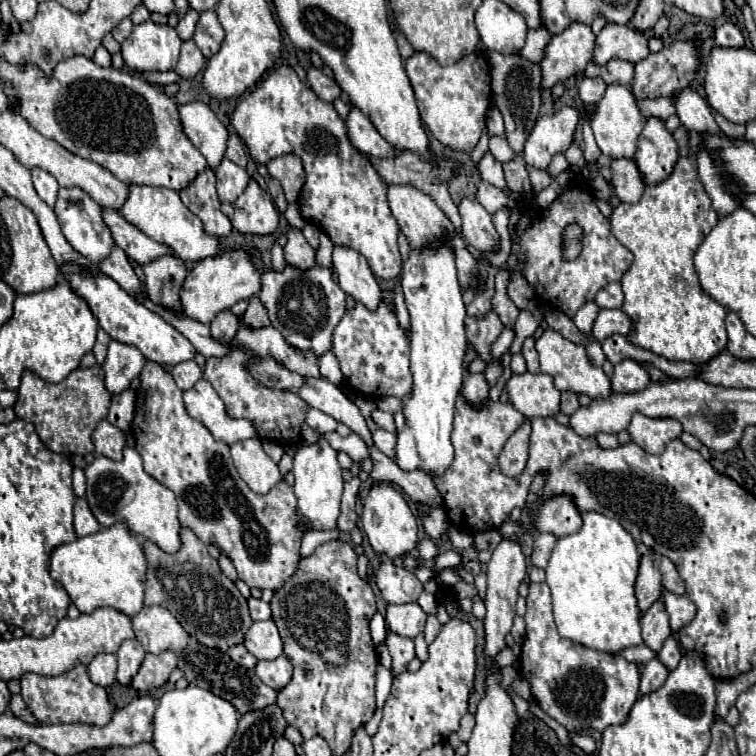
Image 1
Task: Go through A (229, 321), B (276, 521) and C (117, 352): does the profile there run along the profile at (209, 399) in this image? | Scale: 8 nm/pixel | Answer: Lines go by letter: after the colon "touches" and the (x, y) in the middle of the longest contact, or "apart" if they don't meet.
A: apart
B: touches (201, 422)
C: apart

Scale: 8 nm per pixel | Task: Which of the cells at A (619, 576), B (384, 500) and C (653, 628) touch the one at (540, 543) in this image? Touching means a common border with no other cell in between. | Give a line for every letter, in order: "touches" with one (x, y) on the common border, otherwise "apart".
A: touches (550, 552)
B: apart
C: apart

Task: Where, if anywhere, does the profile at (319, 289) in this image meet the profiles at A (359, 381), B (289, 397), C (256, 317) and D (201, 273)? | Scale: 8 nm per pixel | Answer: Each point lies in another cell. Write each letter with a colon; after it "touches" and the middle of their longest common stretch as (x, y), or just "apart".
A: touches (334, 329)
B: touches (293, 345)
C: touches (266, 309)
D: touches (259, 270)

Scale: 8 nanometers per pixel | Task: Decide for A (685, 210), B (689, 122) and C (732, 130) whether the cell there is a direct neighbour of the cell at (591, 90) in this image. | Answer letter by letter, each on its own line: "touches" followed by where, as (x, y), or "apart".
A: apart
B: apart
C: apart

